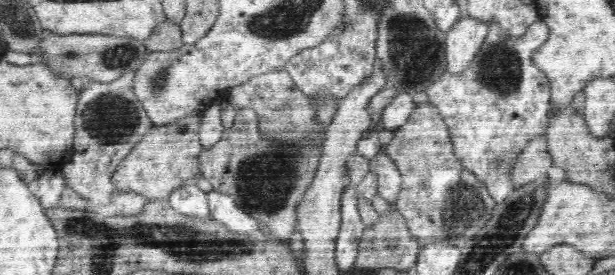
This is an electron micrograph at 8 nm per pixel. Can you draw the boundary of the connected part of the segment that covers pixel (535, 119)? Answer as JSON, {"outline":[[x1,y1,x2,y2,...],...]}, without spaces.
{"outline":[[496,21,489,25,487,37,480,52,472,59,471,65,460,74,450,73,446,69,436,80,428,85,428,101,438,107,440,115,446,122,456,157,464,169,476,174,488,189,490,196,500,203,514,188,512,170,514,162,531,138,544,135,548,126,547,113,550,103,550,83,546,73,532,63,532,56,547,42,549,27,538,24,528,27,521,37,510,37,504,33]]}

